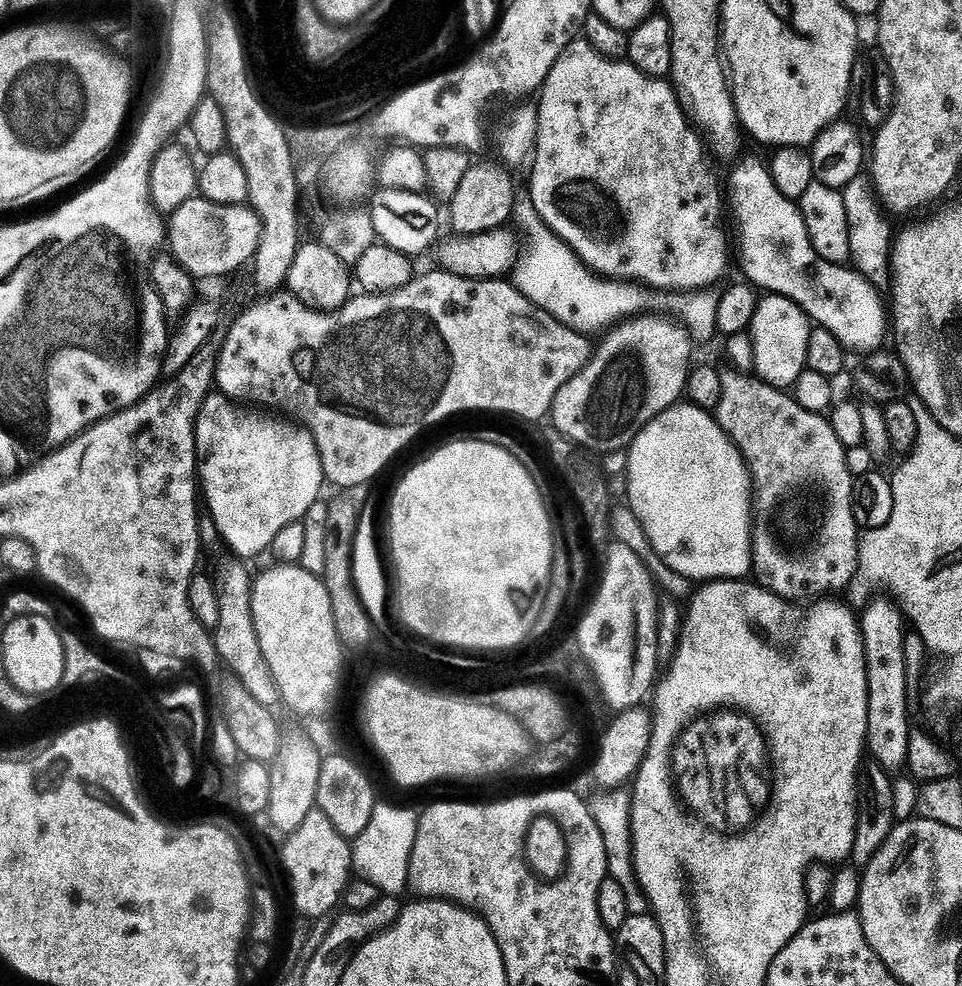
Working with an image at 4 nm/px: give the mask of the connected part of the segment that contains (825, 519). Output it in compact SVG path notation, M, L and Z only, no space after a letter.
M728 366L720 373L722 396L718 402L714 415L720 428L730 439L732 445L740 452L748 466L748 474L752 478L752 572L761 588L767 588L775 596L780 596L789 602L804 602L800 600L812 600L808 602L820 602L825 598L832 598L835 592L844 592L852 584L852 579L861 575L860 567L860 542L862 529L856 522L854 514L854 501L856 498L857 477L852 477L853 465L848 462L846 447L839 441L838 435L832 429L831 419L825 418L818 412L807 412L798 401L787 391L772 388L763 380L753 375L741 375L733 367Z

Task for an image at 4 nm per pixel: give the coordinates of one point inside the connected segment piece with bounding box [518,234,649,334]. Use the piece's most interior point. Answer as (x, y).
(552, 276)

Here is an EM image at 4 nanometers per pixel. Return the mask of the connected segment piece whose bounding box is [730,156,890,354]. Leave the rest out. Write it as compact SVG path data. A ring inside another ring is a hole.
M748 156L733 170L730 208L736 211L736 220L740 223L740 264L748 275L746 280L749 285L765 288L763 291L773 296L792 300L808 315L813 325L830 330L830 334L834 334L845 349L872 354L885 347L884 335L887 332L889 335L890 320L886 315L885 301L884 304L880 301L881 293L851 267L831 264L815 252L797 201L786 199L782 190L778 190L771 167L765 161L763 164L758 157Z

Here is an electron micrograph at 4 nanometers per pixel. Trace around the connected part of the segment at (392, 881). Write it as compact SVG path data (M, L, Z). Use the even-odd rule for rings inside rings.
M377 803L366 830L353 841L352 858L355 871L376 885L385 895L403 895L412 878L414 848L417 841L418 819L407 808Z

